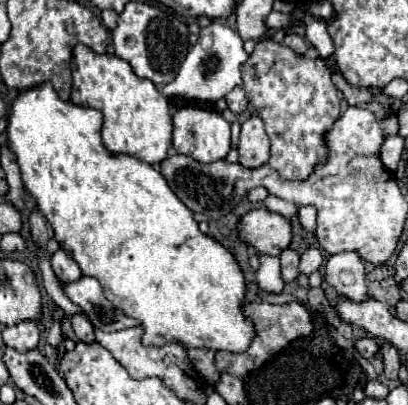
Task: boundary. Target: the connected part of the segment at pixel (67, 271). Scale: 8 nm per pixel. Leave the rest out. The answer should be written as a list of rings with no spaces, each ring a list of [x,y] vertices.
[[[61,248],[51,256],[51,266],[53,266],[53,272],[57,274],[59,282],[63,282],[63,284],[77,282],[83,276],[79,266],[75,264],[75,260]]]

